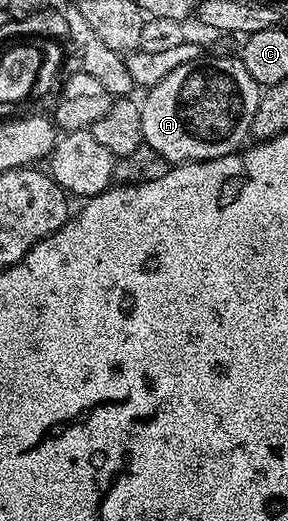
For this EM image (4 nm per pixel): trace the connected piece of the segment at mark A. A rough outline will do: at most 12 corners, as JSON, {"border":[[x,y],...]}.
{"border":[[234,55],[146,89],[143,143],[171,166],[238,152],[261,85]]}

